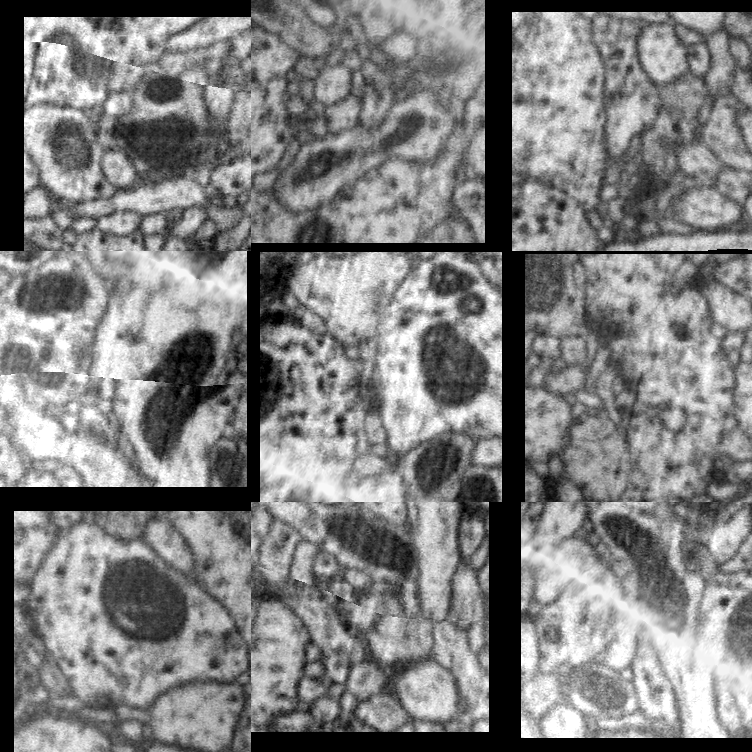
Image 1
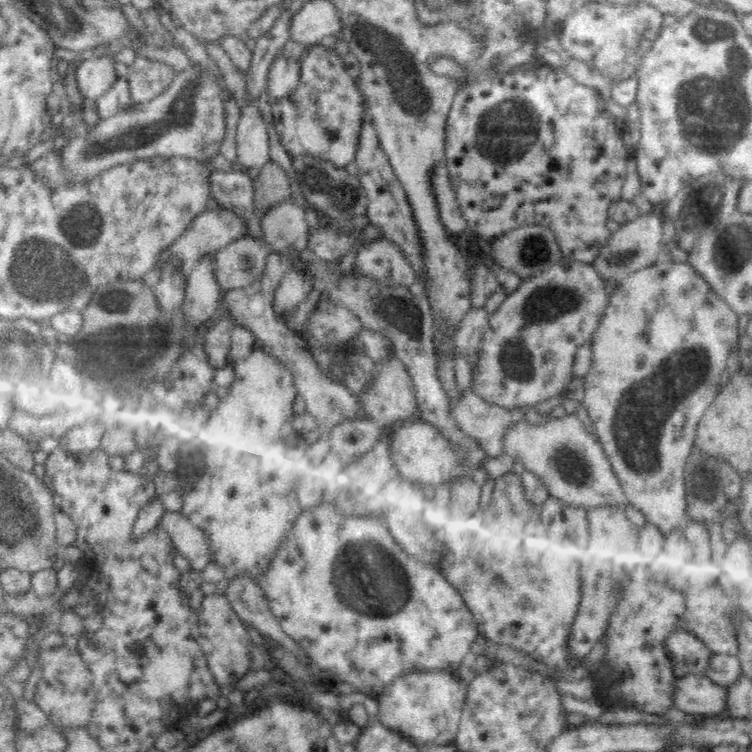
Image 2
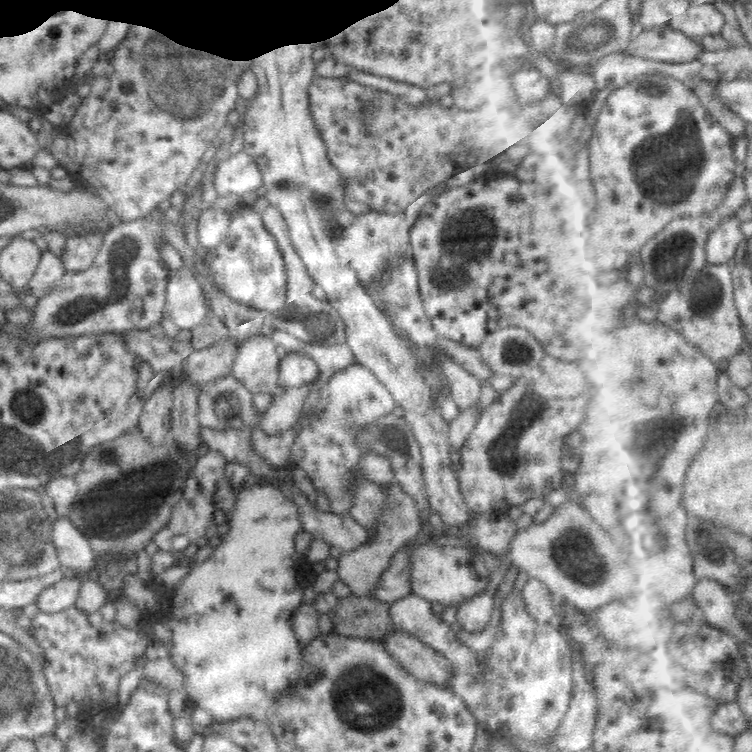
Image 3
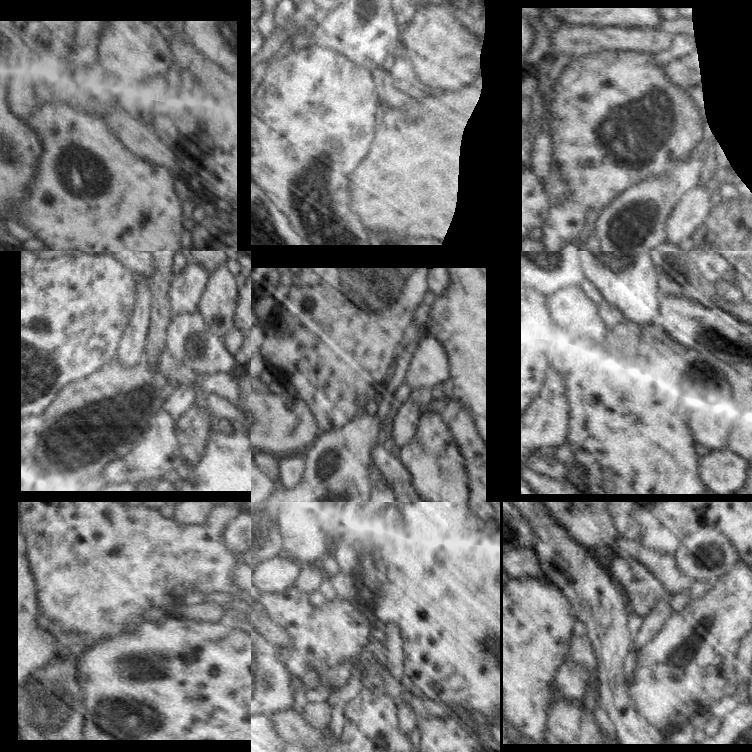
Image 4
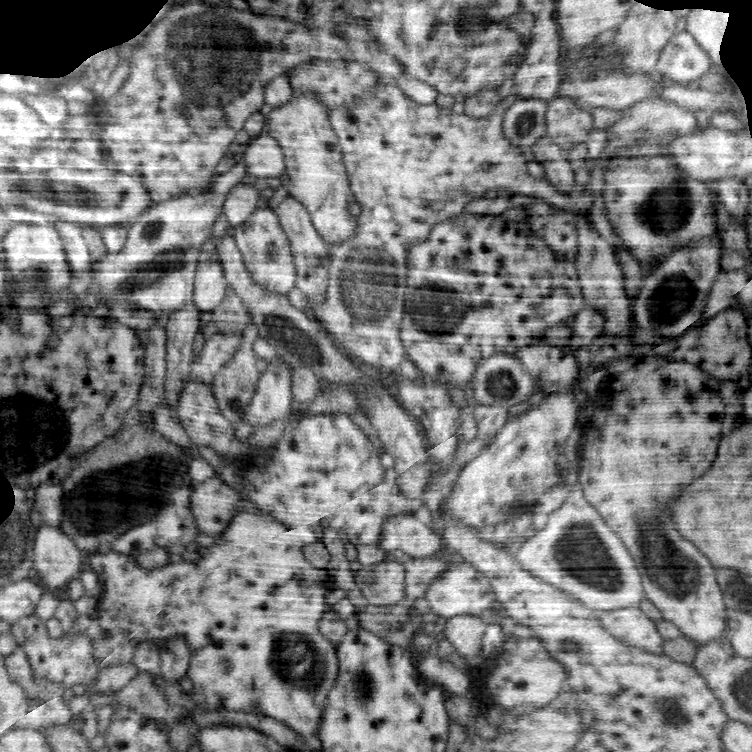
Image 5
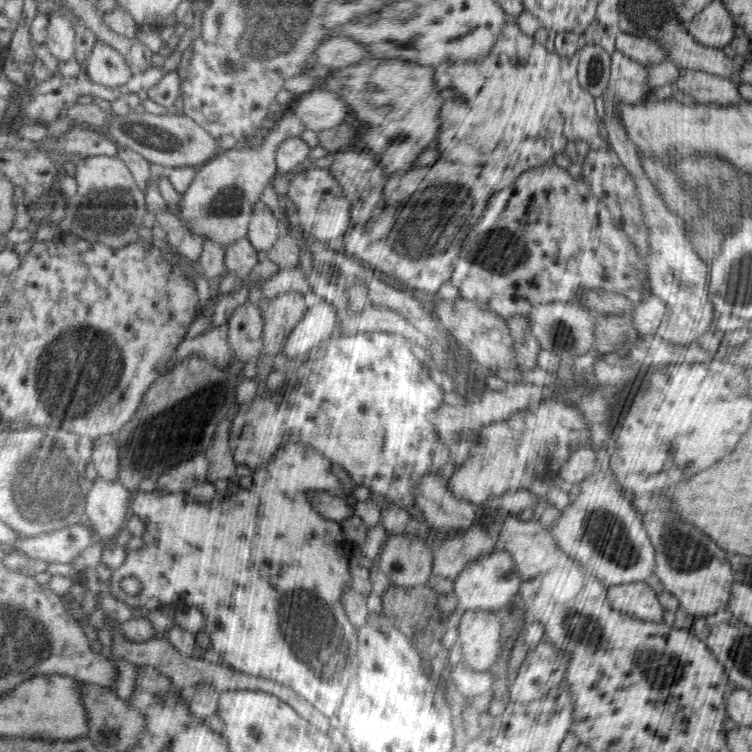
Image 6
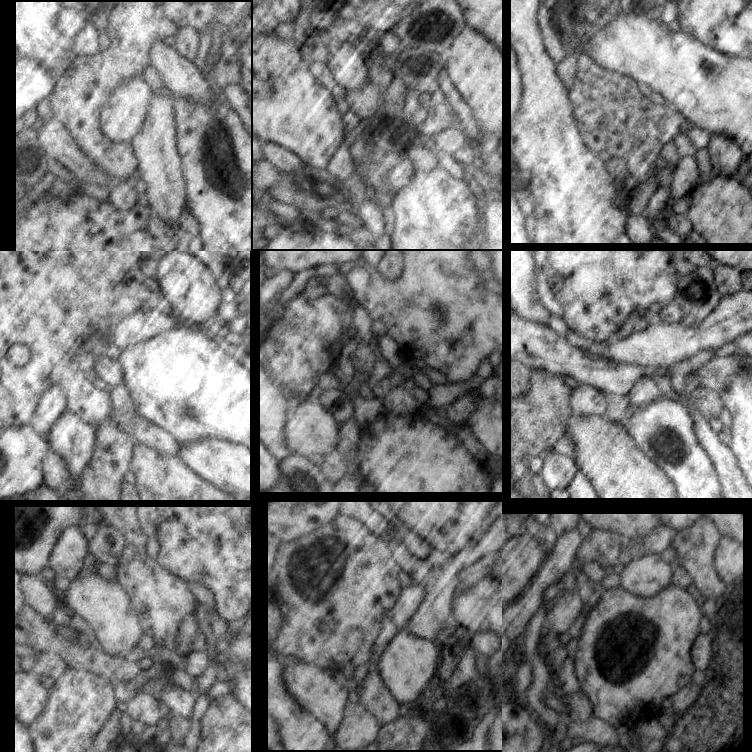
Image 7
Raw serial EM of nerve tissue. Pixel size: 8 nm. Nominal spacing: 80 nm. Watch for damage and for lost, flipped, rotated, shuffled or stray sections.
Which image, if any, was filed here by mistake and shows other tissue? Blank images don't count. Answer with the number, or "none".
7

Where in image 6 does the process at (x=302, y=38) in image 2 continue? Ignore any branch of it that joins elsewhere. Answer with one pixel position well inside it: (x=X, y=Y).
(x=320, y=109)

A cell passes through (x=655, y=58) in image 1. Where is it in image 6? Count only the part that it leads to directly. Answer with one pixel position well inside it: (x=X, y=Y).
(x=637, y=599)

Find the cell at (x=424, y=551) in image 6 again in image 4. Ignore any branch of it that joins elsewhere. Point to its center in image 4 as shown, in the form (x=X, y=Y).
(x=52, y=39)

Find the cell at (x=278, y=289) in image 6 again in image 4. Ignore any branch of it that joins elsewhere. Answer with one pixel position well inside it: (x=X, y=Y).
(x=186, y=288)

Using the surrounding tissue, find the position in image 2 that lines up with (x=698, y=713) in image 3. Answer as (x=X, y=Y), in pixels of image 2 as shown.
(x=707, y=668)

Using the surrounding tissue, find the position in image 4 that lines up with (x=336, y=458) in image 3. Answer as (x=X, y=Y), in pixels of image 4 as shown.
(x=518, y=667)

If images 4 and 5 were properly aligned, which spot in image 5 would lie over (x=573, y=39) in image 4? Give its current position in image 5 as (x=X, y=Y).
(x=609, y=115)

